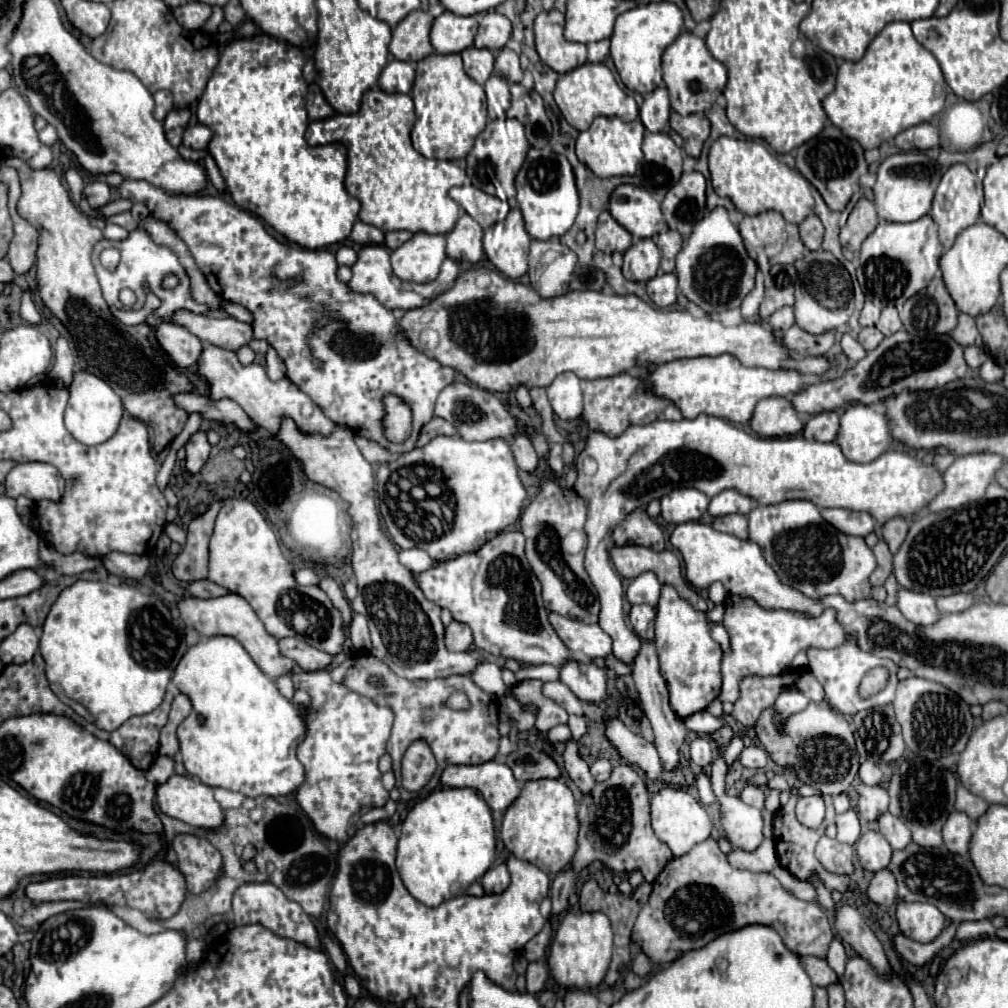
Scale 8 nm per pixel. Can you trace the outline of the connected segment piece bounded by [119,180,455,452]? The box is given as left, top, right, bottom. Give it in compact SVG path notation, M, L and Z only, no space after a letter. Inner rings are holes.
M123 180L119 194L131 202L145 202L151 216L165 222L187 244L209 288L229 302L239 302L253 314L255 338L261 340L265 336L285 362L287 378L335 424L345 424L355 434L375 440L387 450L413 450L421 426L433 418L437 394L453 382L455 368L443 366L419 352L403 336L397 316L381 306L375 296L349 292L335 276L337 264L333 252L283 244L265 230L257 216L227 204L219 196L169 196L145 180ZM263 266L265 272L287 282L285 288L265 292L265 284L257 284L265 278L265 274L259 274ZM299 280L301 284L295 284ZM311 298L313 302L307 302ZM317 320L321 320L319 328L325 328L321 352L311 344L309 334ZM337 328L339 334L335 334ZM387 394L399 396L413 412L413 432L401 444L389 442L383 432L383 396Z

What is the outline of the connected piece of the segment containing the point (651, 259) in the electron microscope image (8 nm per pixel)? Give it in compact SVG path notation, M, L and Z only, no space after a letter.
M651 238L637 240L627 252L625 252L625 262L623 262L623 276L627 280L635 282L647 282L651 280L661 262L661 252L657 244Z

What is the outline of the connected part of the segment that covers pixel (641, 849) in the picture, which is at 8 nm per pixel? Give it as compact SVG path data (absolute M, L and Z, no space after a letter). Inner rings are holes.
M617 766L613 778L603 784L597 784L595 792L585 798L587 806L579 806L579 850L573 858L571 872L559 872L551 884L551 900L553 900L553 914L561 914L569 908L569 896L575 892L577 872L599 860L607 864L611 870L619 874L629 874L633 870L641 870L647 882L653 882L665 864L671 860L669 848L653 834L651 820L649 820L649 790L643 778L637 774L633 766ZM617 776L617 778L615 778Z

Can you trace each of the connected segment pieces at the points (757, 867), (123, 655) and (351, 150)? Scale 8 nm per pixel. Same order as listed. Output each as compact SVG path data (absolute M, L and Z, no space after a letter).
M767 836L763 840L763 844L753 850L753 852L745 852L745 850L733 850L727 860L741 870L751 870L751 872L771 872L779 860L777 860L777 852L773 848L773 840Z
M77 580L67 586L51 606L39 650L41 656L45 654L45 674L51 689L61 686L69 698L89 710L97 728L113 732L129 720L129 716L149 714L161 704L173 668L187 652L187 644L183 630L173 626L169 608L155 594L145 594L133 584Z
M371 88L363 96L363 104L357 114L337 114L325 120L311 122L305 140L311 146L317 144L329 144L329 142L341 142L347 148L347 176L345 176L345 188L347 192L361 202L359 220L371 226L377 226L379 230L407 230L407 232L429 232L429 234L447 234L457 218L459 218L459 206L455 200L449 198L449 188L465 184L465 170L461 170L455 162L449 160L427 160L423 158L412 145L411 131L415 124L415 110L413 110L413 98L409 94L387 94L379 88Z

